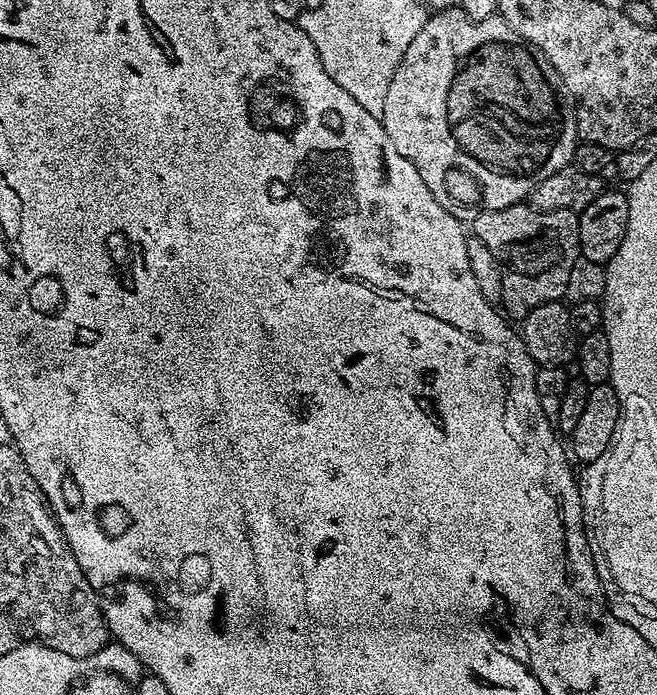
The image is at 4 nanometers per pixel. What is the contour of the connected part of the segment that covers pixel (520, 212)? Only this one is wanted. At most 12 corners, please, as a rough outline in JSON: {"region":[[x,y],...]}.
{"region":[[521,202],[479,211],[471,235],[523,318],[565,299],[580,217]]}

